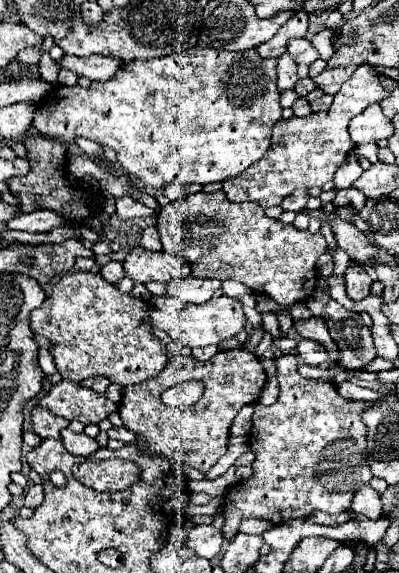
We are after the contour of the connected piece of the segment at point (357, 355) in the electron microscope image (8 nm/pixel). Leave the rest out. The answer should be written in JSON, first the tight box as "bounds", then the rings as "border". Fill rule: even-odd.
{"bounds":[307,290,377,372],"border":[[[315,290],[315,292],[311,294],[311,298],[307,300],[307,308],[313,312],[313,316],[325,318],[327,328],[329,328],[329,334],[331,334],[333,342],[335,342],[337,348],[339,348],[339,360],[337,360],[337,364],[339,364],[341,368],[347,368],[347,370],[351,370],[351,372],[359,372],[359,370],[363,370],[369,362],[373,362],[373,360],[377,358],[377,350],[375,350],[373,338],[371,338],[371,330],[363,324],[359,312],[353,312],[353,310],[343,308],[341,304],[337,304],[333,298],[329,298],[329,296],[327,296],[325,292],[321,292],[321,290]]]}

